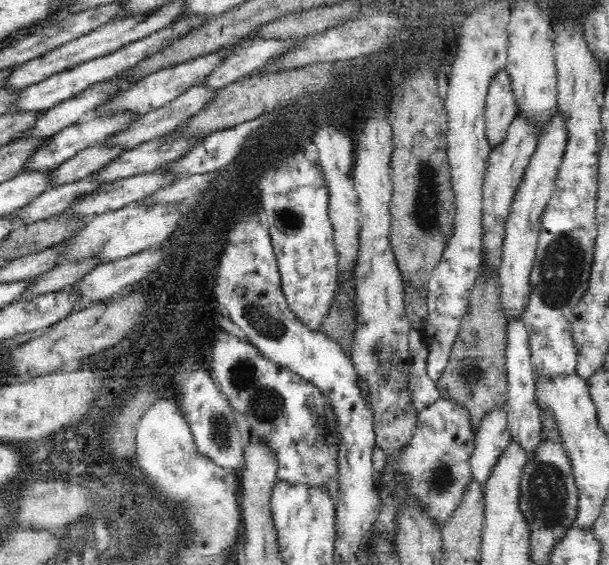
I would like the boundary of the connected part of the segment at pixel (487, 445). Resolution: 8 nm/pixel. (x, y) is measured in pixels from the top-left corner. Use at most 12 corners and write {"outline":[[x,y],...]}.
{"outline":[[506,409],[493,410],[475,432],[473,481],[485,489],[511,433]]}

